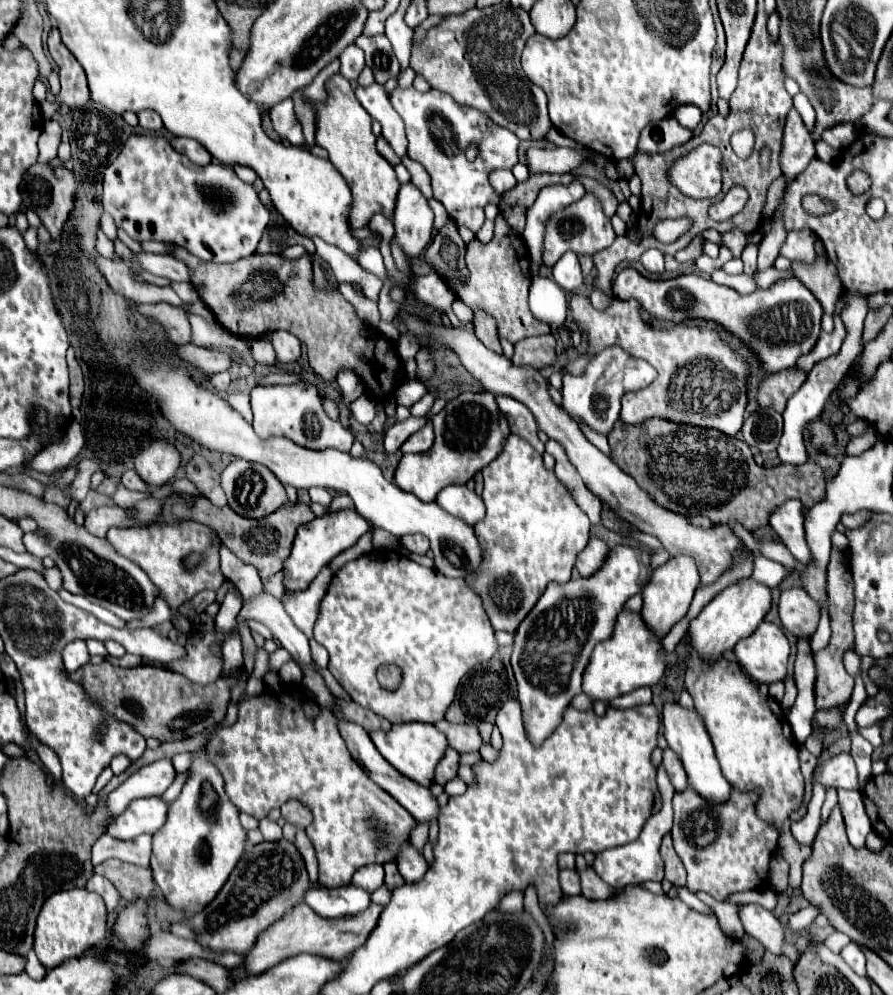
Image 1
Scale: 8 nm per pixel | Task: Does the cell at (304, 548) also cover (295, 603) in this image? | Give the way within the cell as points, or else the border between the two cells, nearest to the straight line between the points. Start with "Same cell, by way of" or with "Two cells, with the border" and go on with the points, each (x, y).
Two cells, with the border (285, 595), (306, 590), (314, 581), (322, 566), (330, 563)

